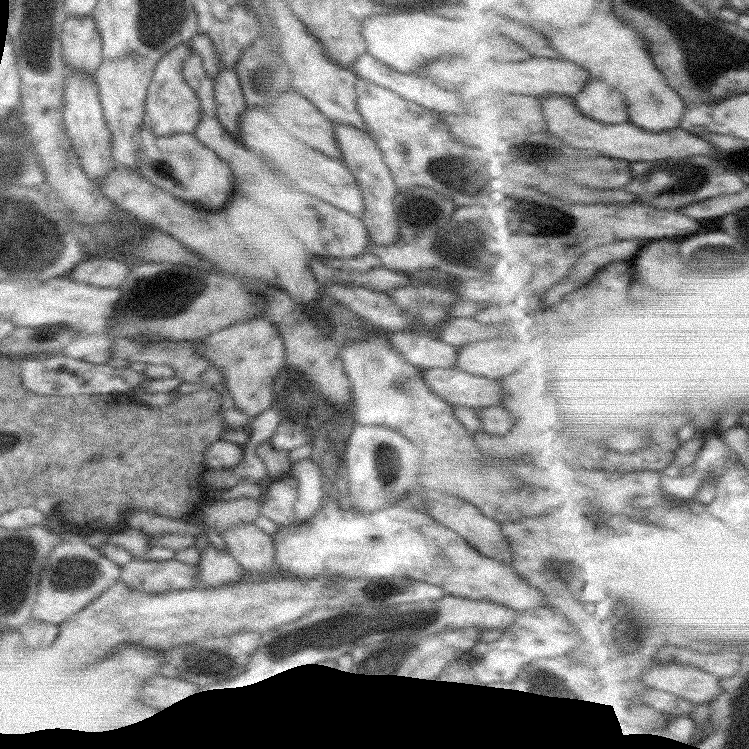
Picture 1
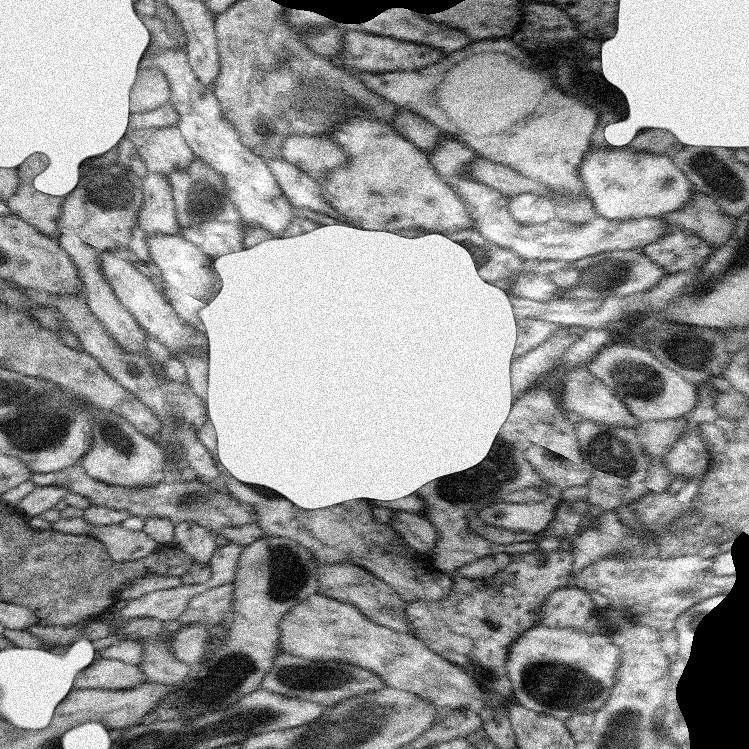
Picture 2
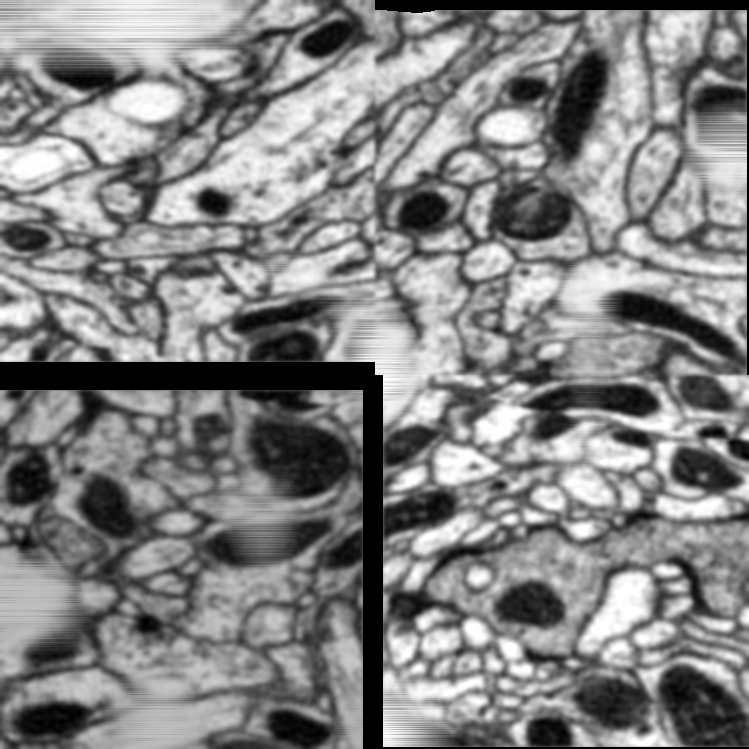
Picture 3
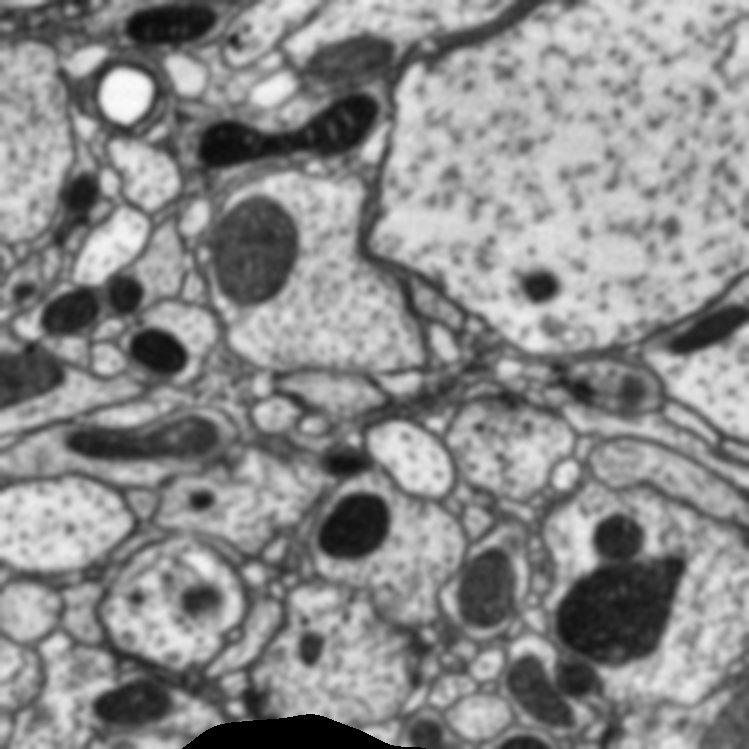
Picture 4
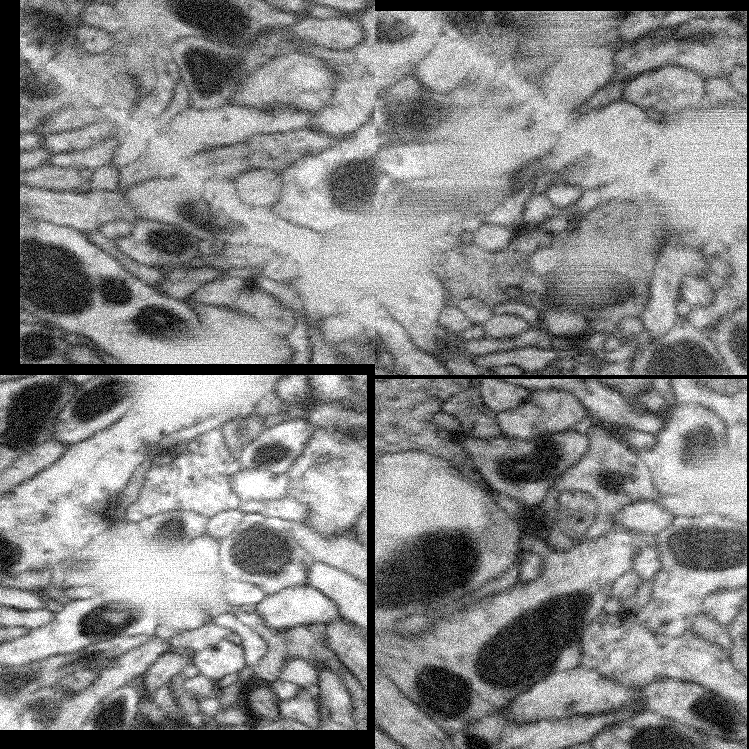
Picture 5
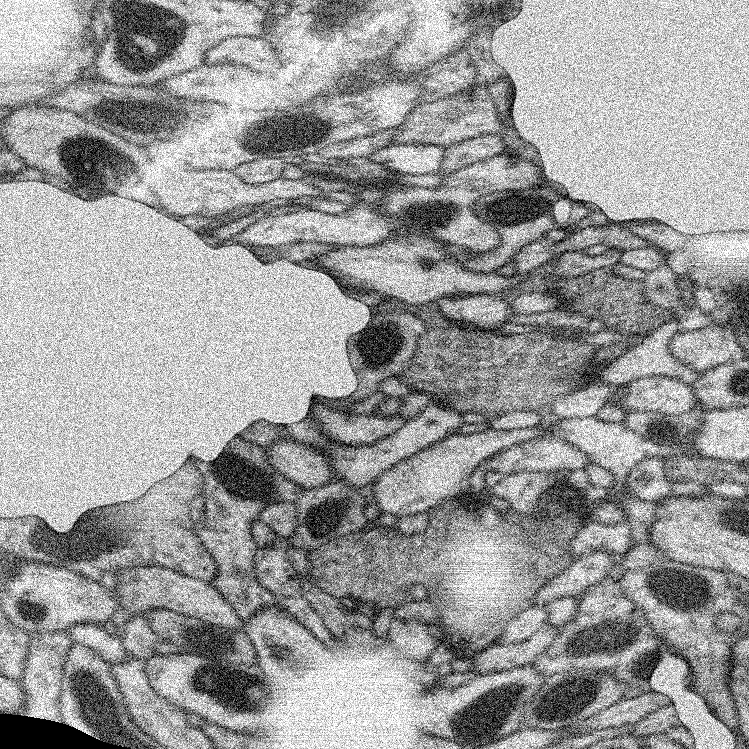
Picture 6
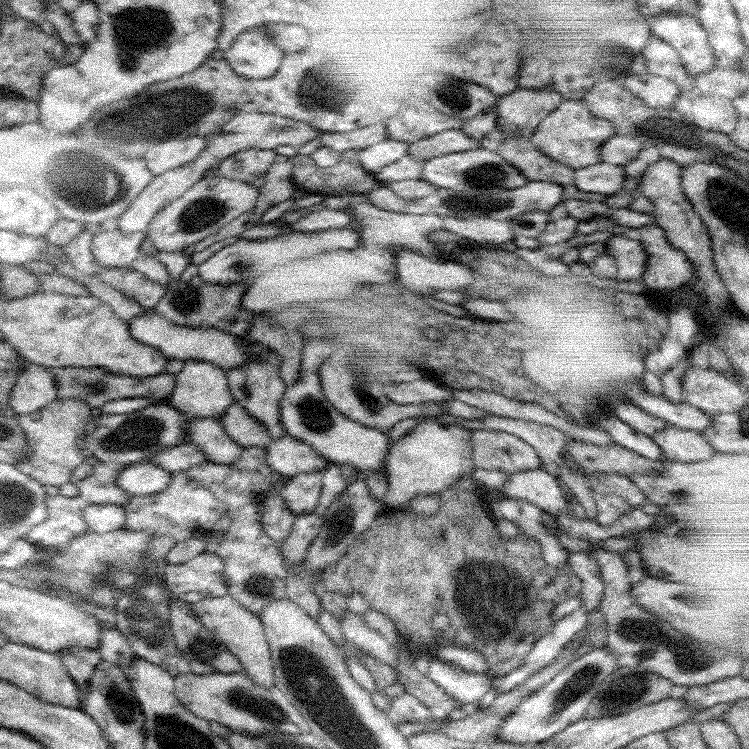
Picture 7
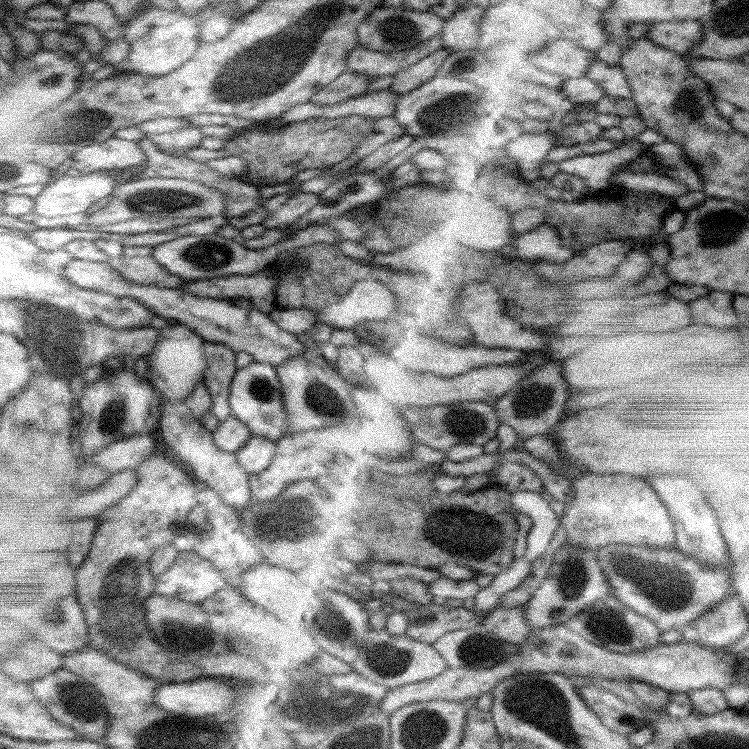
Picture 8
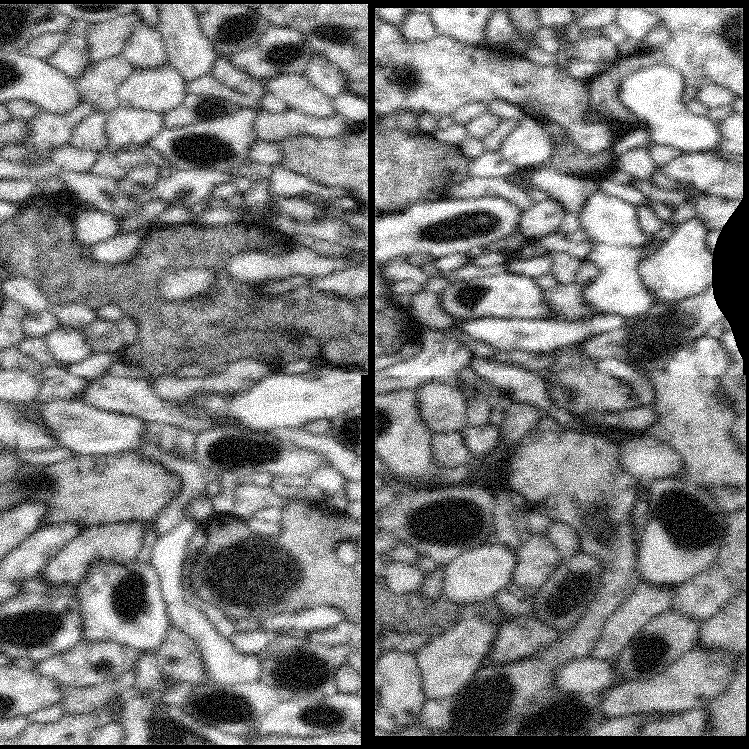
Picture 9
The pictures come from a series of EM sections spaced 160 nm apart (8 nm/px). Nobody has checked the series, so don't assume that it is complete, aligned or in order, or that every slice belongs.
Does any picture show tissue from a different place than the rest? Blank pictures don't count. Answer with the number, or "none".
4

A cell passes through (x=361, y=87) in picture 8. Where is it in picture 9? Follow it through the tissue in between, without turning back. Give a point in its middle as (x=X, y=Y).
(x=297, y=95)

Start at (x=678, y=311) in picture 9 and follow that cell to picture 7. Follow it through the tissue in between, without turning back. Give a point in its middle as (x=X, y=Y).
(x=97, y=388)

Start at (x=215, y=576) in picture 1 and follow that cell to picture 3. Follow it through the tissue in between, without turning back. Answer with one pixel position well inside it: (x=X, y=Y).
(x=466, y=711)

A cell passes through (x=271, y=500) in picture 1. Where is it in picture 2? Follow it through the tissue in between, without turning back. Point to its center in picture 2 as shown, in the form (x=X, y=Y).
(x=209, y=608)

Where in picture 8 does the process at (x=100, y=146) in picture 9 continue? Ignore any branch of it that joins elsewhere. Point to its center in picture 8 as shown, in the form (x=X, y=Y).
(x=614, y=81)

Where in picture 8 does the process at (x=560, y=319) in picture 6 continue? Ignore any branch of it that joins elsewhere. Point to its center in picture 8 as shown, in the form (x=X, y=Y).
(x=545, y=246)

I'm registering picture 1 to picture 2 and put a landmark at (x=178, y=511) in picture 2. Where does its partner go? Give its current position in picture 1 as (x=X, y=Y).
(x=292, y=397)

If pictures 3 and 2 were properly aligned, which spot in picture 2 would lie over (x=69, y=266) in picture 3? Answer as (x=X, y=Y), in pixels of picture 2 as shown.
(x=583, y=302)

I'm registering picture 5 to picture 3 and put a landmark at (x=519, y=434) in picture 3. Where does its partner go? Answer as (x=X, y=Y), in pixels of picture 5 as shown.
(x=571, y=88)

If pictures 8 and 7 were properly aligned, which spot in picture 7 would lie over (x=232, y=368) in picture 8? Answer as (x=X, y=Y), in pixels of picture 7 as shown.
(x=267, y=396)

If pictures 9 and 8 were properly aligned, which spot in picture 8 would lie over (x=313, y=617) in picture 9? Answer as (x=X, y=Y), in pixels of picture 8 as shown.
(x=404, y=577)

